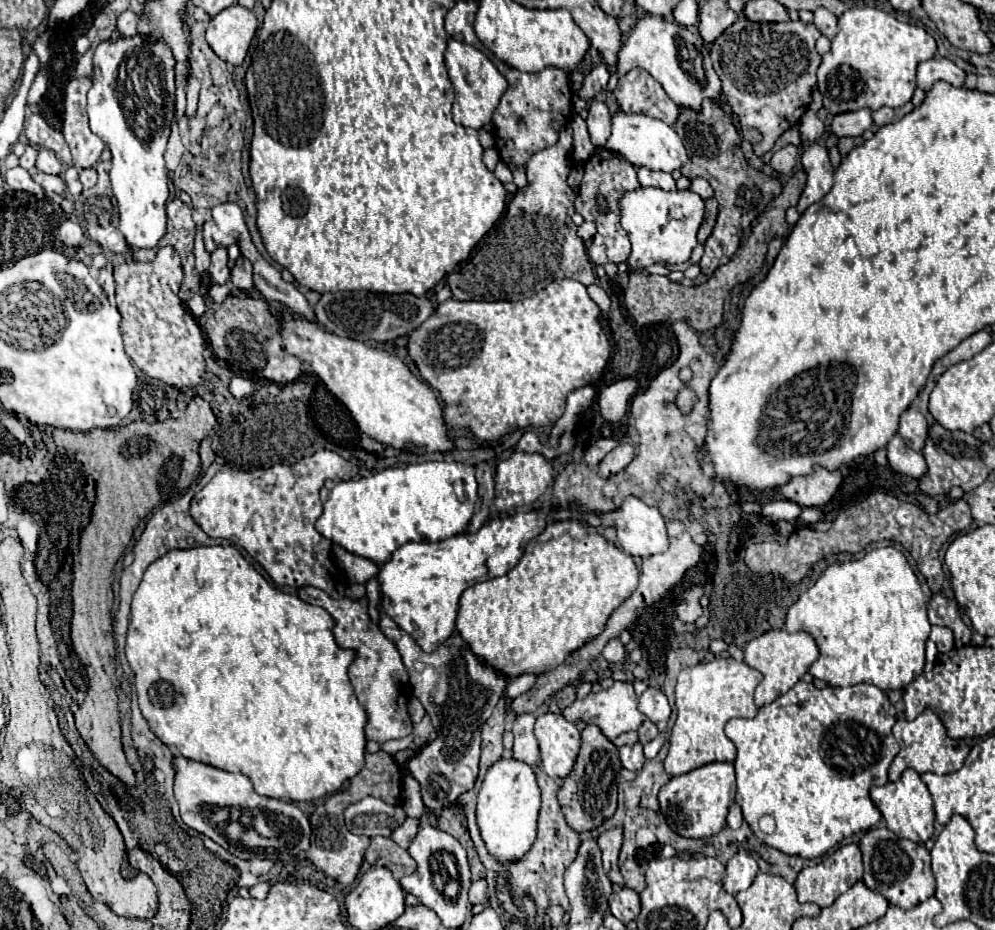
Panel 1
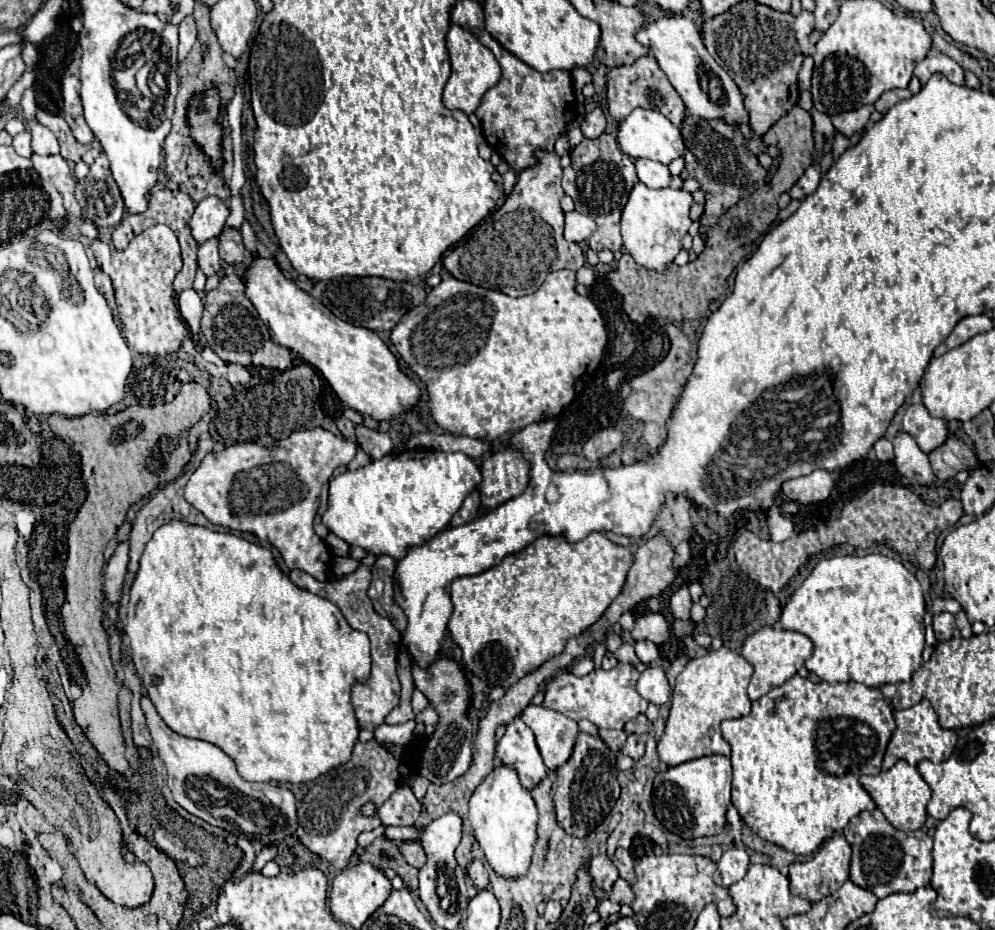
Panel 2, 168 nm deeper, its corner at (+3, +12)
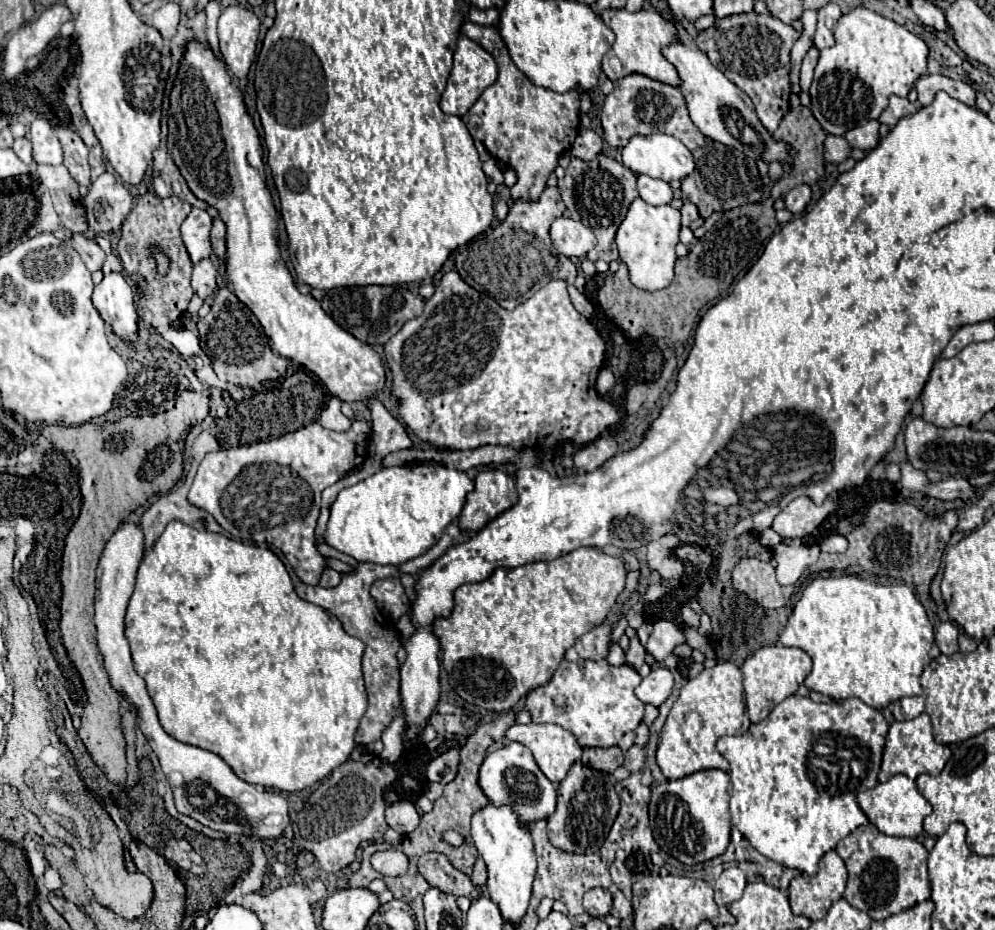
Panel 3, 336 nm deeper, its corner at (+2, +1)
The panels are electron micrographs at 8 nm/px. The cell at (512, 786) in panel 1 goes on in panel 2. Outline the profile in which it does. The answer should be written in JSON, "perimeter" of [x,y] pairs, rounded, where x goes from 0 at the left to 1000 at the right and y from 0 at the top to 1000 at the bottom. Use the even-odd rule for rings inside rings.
{"perimeter":[[[496,824],[488,839],[472,858],[470,882],[492,933],[505,944],[523,944],[531,938],[535,912],[539,908],[539,865],[531,849],[523,845],[519,830],[511,824]]]}

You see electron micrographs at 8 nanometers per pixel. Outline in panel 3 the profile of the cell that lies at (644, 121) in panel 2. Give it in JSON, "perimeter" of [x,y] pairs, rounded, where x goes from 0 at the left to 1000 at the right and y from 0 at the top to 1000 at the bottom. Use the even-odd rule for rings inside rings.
{"perimeter":[[[668,143],[638,145],[626,158],[626,177],[640,188],[648,186],[666,195],[686,192],[698,182],[694,162]]]}

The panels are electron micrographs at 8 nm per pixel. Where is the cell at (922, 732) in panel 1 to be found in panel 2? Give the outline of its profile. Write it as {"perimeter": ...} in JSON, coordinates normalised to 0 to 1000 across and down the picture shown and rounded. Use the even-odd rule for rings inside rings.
{"perimeter":[[[933,753],[923,755],[917,761],[911,763],[901,763],[898,766],[898,774],[901,774],[901,785],[892,798],[890,811],[888,811],[888,819],[886,819],[886,828],[894,828],[903,817],[911,817],[913,822],[921,824],[925,817],[935,817],[935,819],[947,819],[949,815],[953,815],[961,802],[961,787],[959,785],[947,785],[943,781],[943,770],[937,763]]]}

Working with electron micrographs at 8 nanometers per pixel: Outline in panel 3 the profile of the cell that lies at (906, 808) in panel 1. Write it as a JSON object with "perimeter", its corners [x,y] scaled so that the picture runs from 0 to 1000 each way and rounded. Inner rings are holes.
{"perimeter":[[[897,833],[891,842],[881,842],[877,848],[871,848],[867,853],[861,855],[861,863],[863,868],[869,872],[869,876],[873,878],[873,883],[889,898],[895,898],[895,900],[924,900],[928,896],[928,881],[938,872],[934,861],[924,853],[920,840],[916,840],[914,835],[910,833]]]}

